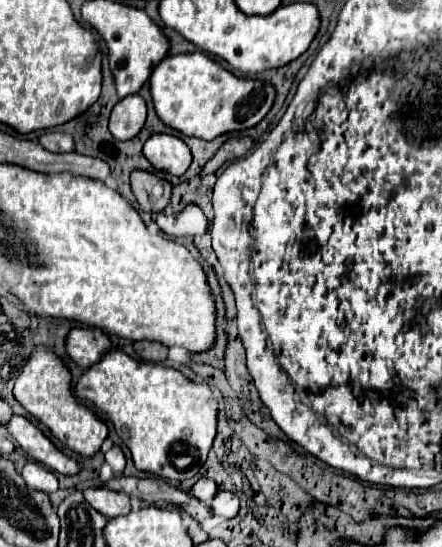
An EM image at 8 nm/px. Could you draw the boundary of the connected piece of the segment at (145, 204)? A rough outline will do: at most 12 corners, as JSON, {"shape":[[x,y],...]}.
{"shape":[[149,171],[131,173],[143,211],[163,211],[173,185]]}

